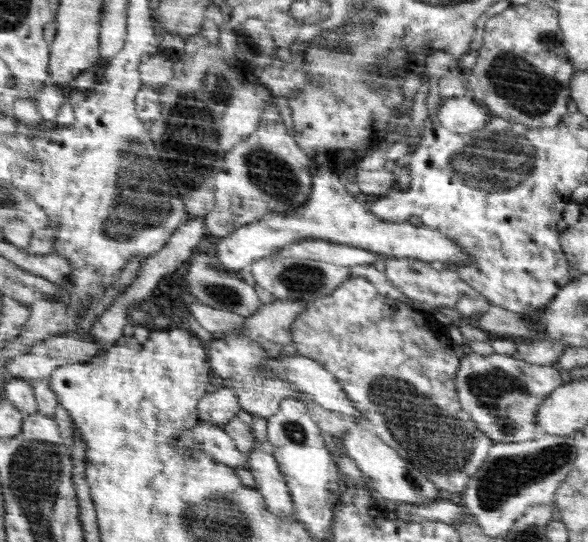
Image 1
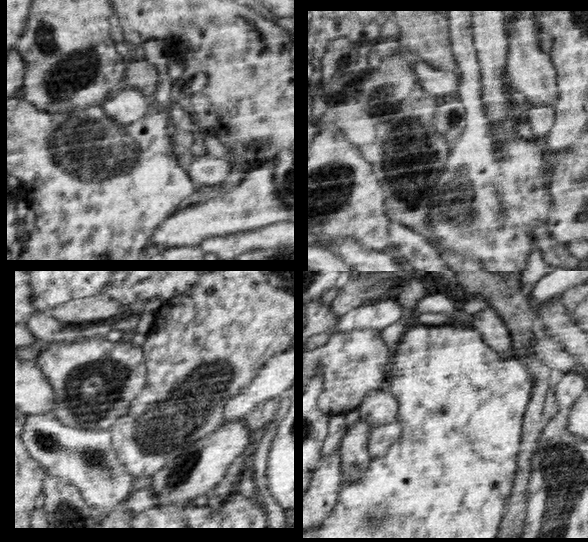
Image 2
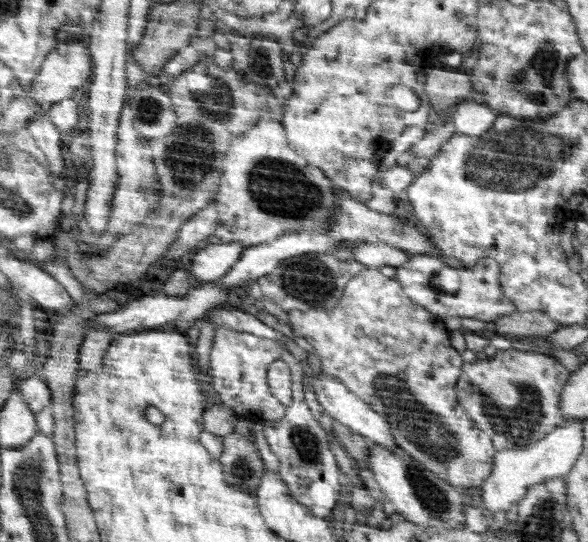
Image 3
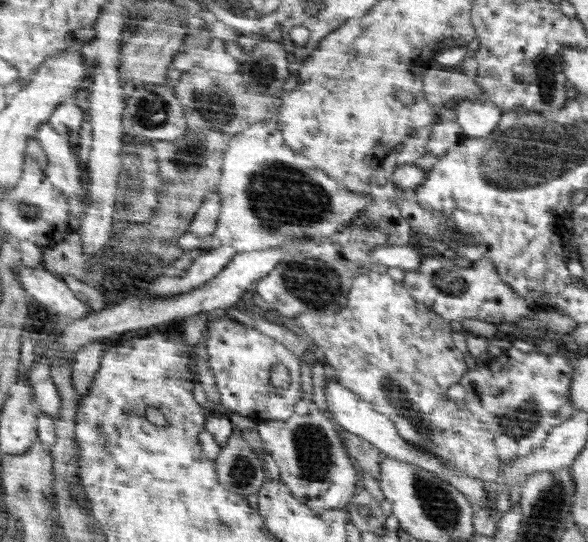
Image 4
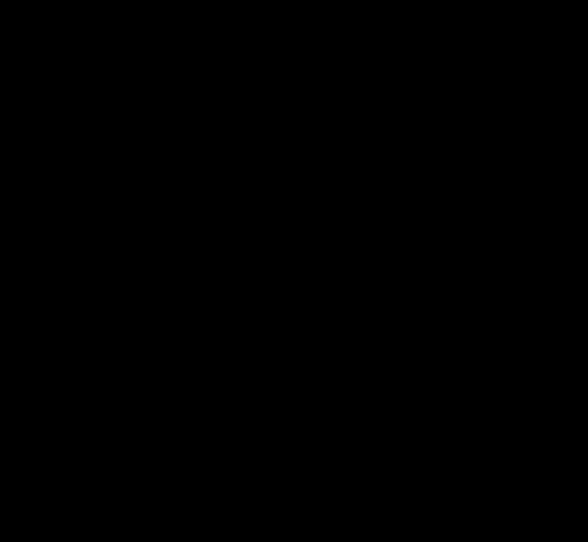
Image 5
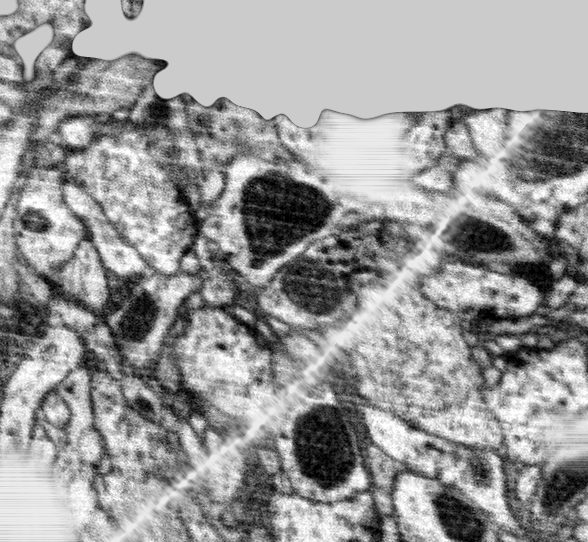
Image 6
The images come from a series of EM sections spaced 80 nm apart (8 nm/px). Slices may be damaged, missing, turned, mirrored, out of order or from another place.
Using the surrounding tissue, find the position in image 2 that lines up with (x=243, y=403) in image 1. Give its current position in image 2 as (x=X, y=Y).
(x=353, y=398)

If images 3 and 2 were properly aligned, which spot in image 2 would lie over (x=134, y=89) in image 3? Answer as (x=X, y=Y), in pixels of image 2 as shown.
(x=466, y=99)

